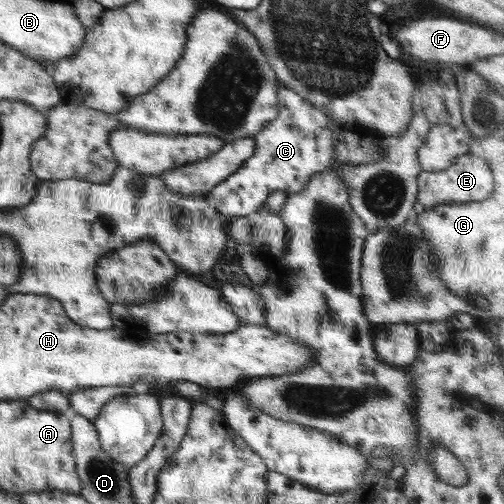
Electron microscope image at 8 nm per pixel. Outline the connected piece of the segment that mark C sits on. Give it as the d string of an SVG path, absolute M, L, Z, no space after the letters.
M283 86L279 89L279 100L276 105L280 107L278 116L271 120L258 134L252 136L256 141L254 154L234 174L227 176L205 194L205 197L213 203L214 207L229 219L256 212L260 205L264 204L268 195L276 190L284 190L286 194L302 190L312 178L312 175L328 168L328 165L332 162L332 157L336 155L334 154L335 134L328 128L330 119L323 111L318 110L311 102L307 102L296 92Z

